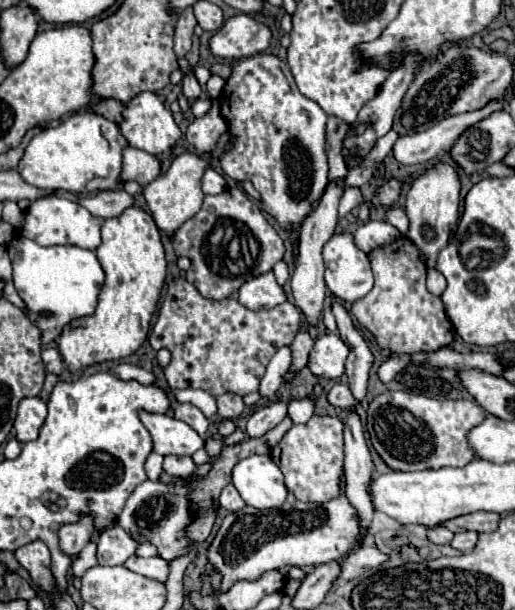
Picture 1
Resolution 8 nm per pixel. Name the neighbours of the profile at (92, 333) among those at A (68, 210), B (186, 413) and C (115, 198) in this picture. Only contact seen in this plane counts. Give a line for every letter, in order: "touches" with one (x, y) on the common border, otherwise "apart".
A: touches (100, 236)
B: apart
C: touches (117, 215)

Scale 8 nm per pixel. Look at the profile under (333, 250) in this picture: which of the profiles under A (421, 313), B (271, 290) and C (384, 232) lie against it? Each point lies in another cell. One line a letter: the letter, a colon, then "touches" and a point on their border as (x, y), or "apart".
A: touches (373, 282)
B: apart
C: touches (357, 247)

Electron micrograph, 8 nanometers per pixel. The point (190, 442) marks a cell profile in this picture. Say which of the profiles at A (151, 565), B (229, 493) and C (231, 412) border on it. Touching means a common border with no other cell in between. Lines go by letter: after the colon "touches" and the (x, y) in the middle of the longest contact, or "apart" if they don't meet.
A: apart
B: apart
C: apart

